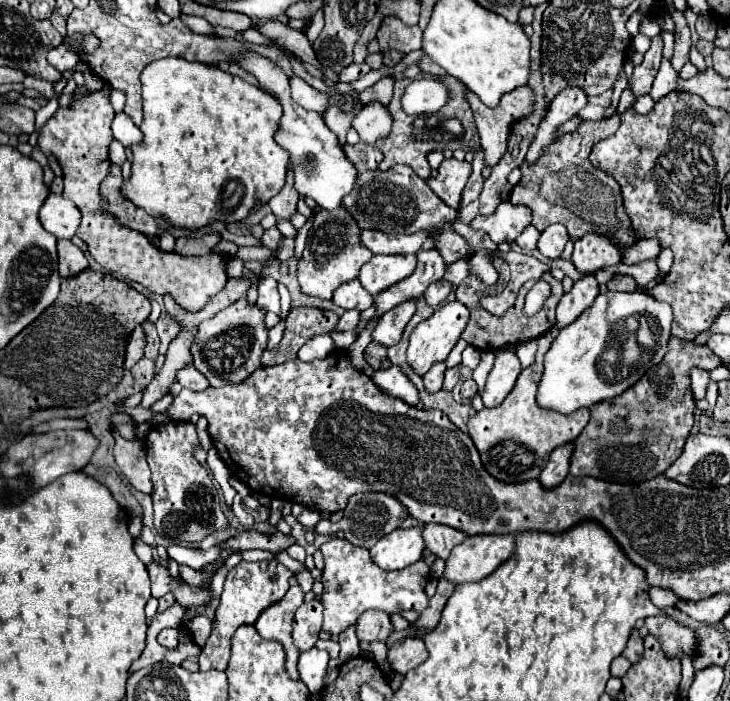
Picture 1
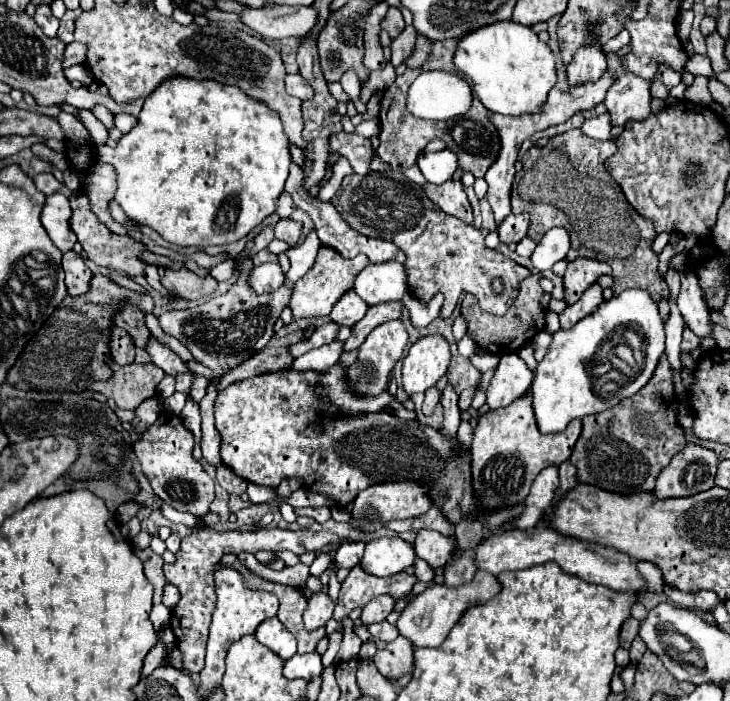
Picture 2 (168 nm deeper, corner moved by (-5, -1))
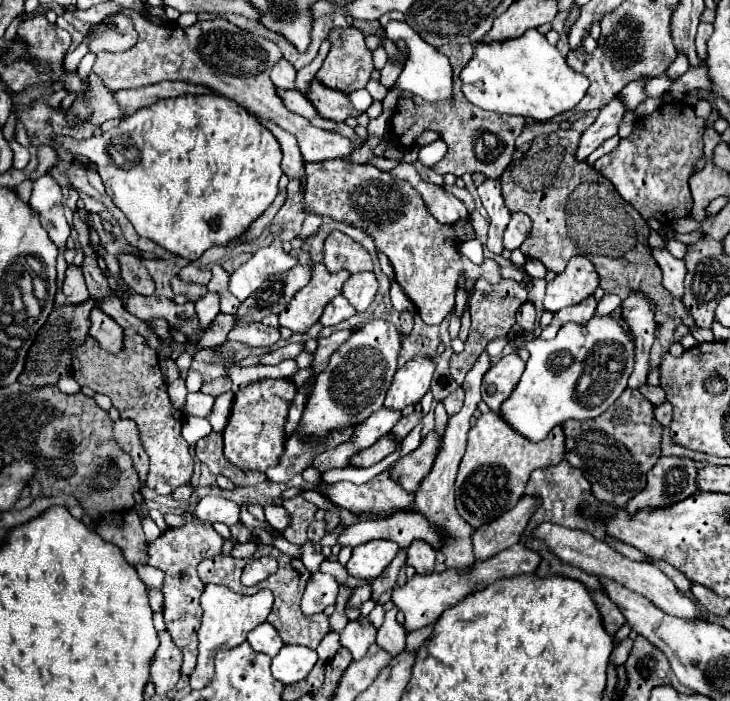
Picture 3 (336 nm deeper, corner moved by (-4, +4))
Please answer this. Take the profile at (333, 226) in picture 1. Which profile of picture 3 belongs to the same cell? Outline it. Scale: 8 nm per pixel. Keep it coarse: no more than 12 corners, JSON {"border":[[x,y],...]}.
{"border":[[312,263],[312,281],[280,313],[280,325],[304,333],[350,277]]}

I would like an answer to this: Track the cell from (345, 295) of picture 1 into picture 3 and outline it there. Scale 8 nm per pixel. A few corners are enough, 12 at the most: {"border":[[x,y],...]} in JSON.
{"border":[[344,295],[326,305],[322,325],[338,325],[356,315]]}

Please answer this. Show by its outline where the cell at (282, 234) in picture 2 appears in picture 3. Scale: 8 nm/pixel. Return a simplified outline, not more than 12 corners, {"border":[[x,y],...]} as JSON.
{"border":[[340,159],[304,163],[304,211],[372,235],[424,323],[462,277],[502,281],[460,253],[408,181]]}

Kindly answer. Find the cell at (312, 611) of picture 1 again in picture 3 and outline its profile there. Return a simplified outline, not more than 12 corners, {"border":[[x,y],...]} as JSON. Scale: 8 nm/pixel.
{"border":[[314,573],[302,597],[302,613],[312,617],[334,605],[338,583]]}

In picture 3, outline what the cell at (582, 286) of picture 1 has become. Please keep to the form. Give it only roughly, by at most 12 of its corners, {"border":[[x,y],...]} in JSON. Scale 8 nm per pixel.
{"border":[[594,295],[558,311],[542,329],[542,339],[554,339],[562,325],[586,323],[596,311]]}

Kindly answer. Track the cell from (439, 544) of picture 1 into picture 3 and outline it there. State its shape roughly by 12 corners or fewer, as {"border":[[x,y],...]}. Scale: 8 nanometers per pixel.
{"border":[[426,541],[408,547],[408,565],[420,575],[434,571],[436,549]]}

